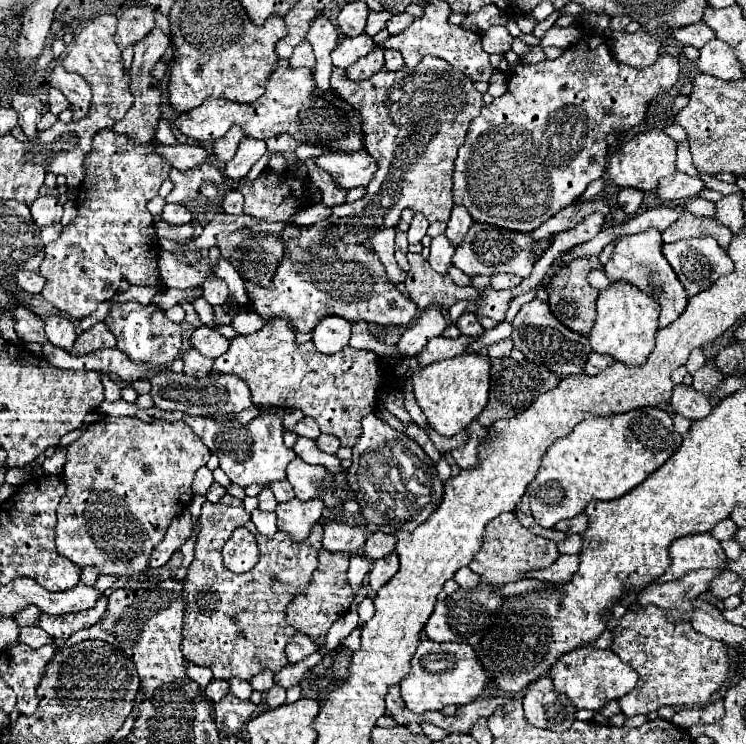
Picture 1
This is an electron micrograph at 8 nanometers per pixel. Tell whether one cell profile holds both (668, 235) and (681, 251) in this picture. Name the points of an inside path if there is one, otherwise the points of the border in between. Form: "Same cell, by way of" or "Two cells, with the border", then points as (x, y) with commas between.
Two cells, with the border (663, 243), (676, 243), (679, 241), (689, 241), (689, 239), (694, 238), (712, 237), (715, 238), (715, 241), (719, 241), (723, 249), (726, 249)

